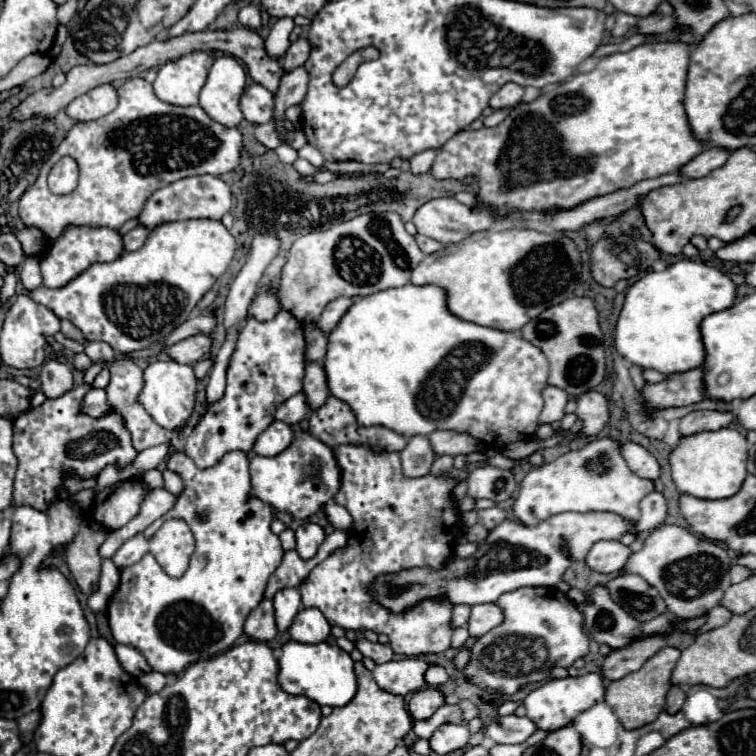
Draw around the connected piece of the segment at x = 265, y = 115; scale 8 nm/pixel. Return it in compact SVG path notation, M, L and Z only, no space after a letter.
M253 84L245 88L245 94L241 98L241 110L243 116L253 124L271 122L273 118L273 94L263 88L261 84Z

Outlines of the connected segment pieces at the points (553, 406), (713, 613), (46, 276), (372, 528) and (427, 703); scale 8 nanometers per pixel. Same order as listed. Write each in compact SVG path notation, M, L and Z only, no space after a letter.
M547 386L543 392L543 398L545 398L545 408L541 412L539 422L541 424L553 424L553 422L561 420L565 416L565 404L569 400L565 390L555 388L555 386Z
M715 606L713 610L709 610L709 612L705 614L705 622L703 622L703 626L697 630L697 634L703 634L703 632L707 632L707 630L713 630L713 628L719 628L719 626L727 624L727 622L731 620L731 616L733 616L733 612L731 612L731 610L725 610L725 606Z
M79 226L79 228L67 228L61 238L57 238L51 248L49 254L45 252L41 256L41 272L43 272L43 284L47 288L61 288L65 284L69 284L73 278L77 278L77 274L85 272L91 264L95 262L113 262L119 258L119 254L123 252L123 242L117 230L111 228L87 228L87 226Z
M351 444L337 446L333 452L343 470L343 484L335 496L335 502L349 510L349 514L355 520L355 526L349 530L347 548L335 552L317 568L313 568L307 582L299 586L299 592L303 596L303 606L319 608L331 626L341 626L343 630L355 630L355 632L371 630L375 634L387 634L391 640L389 646L393 648L395 654L419 656L419 654L447 650L451 646L451 634L453 634L451 628L453 606L449 602L441 598L431 598L419 602L417 606L401 614L391 614L387 608L375 604L375 600L367 594L367 588L377 574L399 572L415 566L433 566L433 568L443 566L443 562L453 554L453 540L461 528L459 512L455 510L455 504L451 500L451 492L455 490L457 480L451 480L447 476L435 478L431 474L421 478L405 478L401 472L401 460L397 452L377 452L375 448L351 446Z
M425 688L425 690L417 690L411 694L409 698L409 714L413 716L413 720L425 720L429 716L433 716L433 712L443 706L443 694L435 688Z

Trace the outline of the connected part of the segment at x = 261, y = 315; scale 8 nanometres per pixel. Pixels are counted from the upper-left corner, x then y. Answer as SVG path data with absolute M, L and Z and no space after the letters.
M267 286L267 288L261 288L257 292L257 298L249 306L249 316L265 322L265 320L271 320L279 310L281 308L279 308L279 304L275 300L275 290L271 290L271 286Z

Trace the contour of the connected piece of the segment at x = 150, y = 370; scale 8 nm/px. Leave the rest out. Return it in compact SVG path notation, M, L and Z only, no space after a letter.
M173 360L153 362L143 372L143 388L141 394L137 396L137 402L155 418L157 424L161 424L167 430L177 430L183 424L187 424L187 418L193 414L195 390L197 390L197 378L191 366L183 366Z

